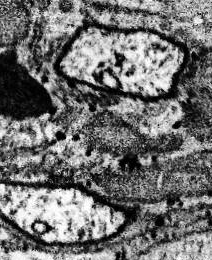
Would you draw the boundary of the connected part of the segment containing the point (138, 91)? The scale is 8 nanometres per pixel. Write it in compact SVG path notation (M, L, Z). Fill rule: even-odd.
M87 26L79 30L75 40L67 46L65 54L59 60L59 72L71 80L103 88L101 74L103 70L109 70L119 80L117 92L153 100L173 94L177 74L185 64L185 56L187 52L183 46L149 30L119 32L119 30Z

